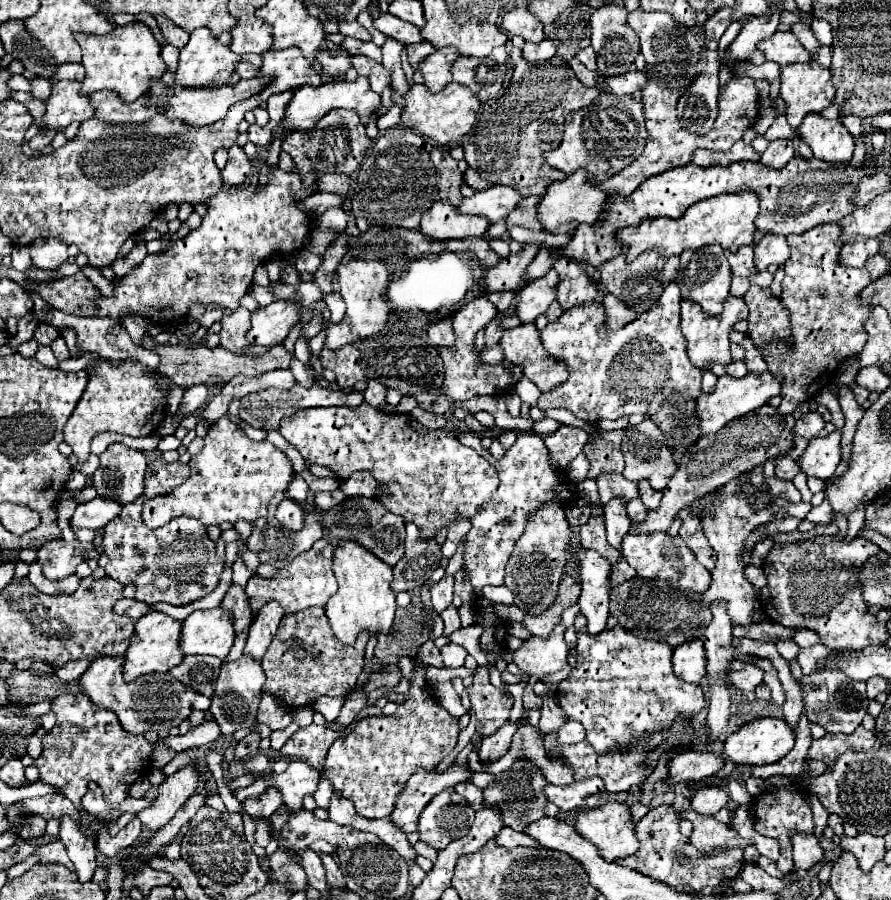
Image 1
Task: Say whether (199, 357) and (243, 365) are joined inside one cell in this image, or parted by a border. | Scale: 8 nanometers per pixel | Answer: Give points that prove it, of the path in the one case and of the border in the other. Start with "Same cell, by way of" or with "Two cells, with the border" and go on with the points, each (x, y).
Same cell, by way of (221, 363)

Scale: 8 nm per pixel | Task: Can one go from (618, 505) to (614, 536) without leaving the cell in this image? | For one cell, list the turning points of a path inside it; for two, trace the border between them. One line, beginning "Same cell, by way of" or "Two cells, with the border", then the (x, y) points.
Same cell, by way of (609, 514)

